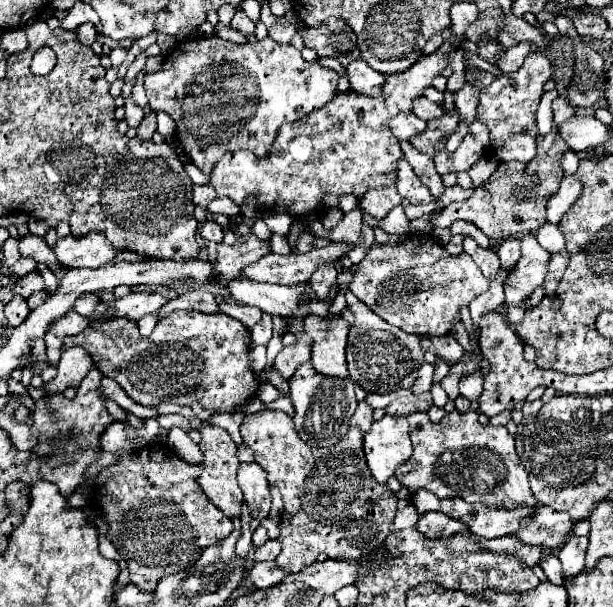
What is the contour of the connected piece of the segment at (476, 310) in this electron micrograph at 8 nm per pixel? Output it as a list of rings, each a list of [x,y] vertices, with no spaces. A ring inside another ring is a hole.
[[[500,269],[497,277],[490,280],[489,291],[477,299],[471,301],[469,309],[471,309],[471,317],[473,317],[473,323],[479,325],[479,319],[485,311],[495,311],[499,305],[503,305],[505,301],[505,295],[503,295],[503,282],[506,279],[508,273],[505,269]]]

